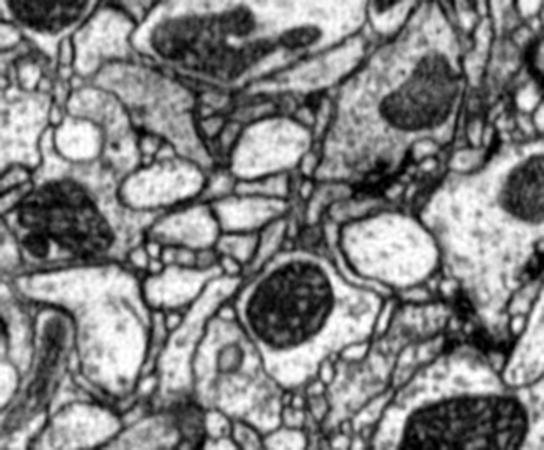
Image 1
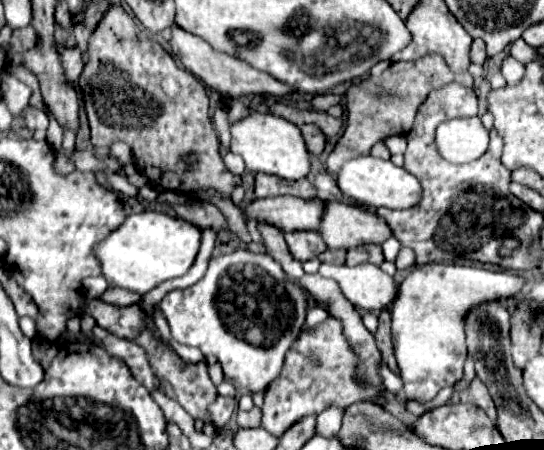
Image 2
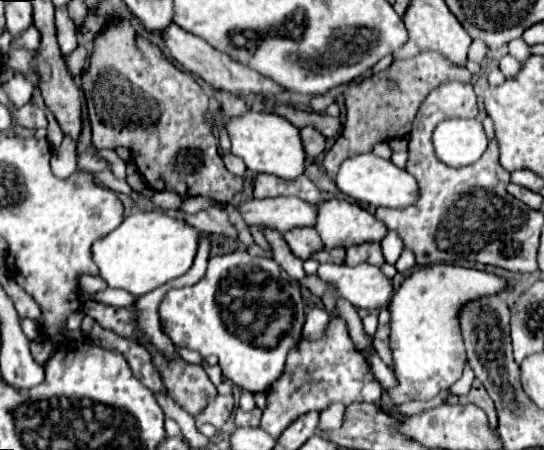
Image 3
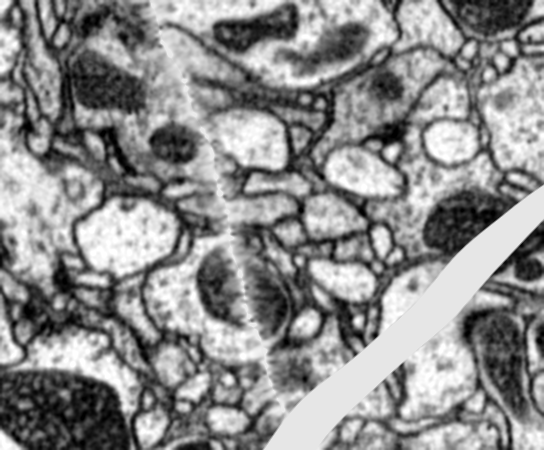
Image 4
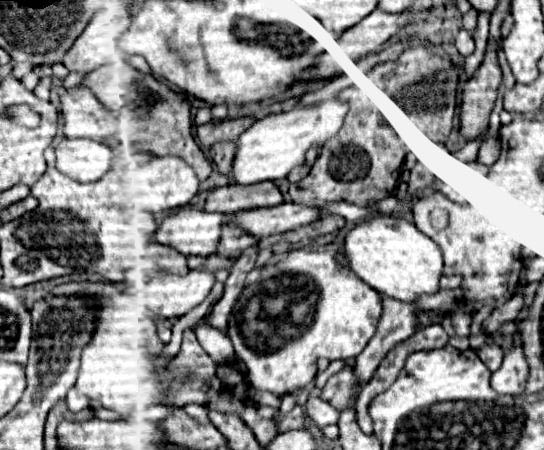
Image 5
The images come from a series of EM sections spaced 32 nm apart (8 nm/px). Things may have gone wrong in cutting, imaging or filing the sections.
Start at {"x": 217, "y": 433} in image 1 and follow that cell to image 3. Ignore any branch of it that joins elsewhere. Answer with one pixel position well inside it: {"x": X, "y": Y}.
{"x": 330, "y": 419}

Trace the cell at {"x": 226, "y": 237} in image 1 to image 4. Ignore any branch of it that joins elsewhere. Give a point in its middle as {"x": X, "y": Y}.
{"x": 289, "y": 231}

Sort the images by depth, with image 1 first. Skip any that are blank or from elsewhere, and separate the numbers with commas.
1, 2, 3, 4, 5

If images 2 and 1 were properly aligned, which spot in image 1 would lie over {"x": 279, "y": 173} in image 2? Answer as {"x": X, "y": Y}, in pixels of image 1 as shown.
{"x": 264, "y": 173}

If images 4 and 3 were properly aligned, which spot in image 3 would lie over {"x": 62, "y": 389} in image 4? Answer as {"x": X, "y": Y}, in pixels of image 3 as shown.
{"x": 85, "y": 414}

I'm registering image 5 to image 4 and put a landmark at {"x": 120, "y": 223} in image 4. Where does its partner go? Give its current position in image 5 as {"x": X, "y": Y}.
{"x": 400, "y": 243}

